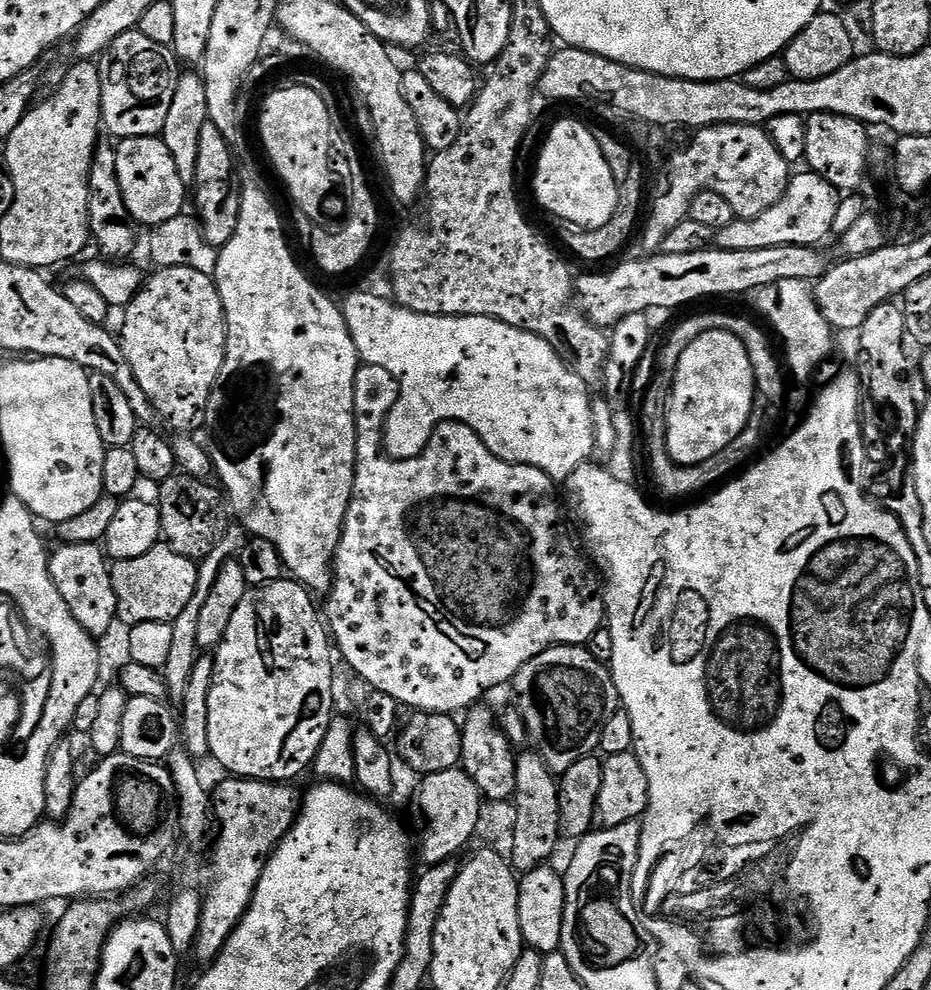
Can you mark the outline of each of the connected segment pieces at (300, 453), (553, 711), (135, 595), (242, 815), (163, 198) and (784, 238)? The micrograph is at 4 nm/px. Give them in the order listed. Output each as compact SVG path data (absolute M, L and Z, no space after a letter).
M252 168L243 169L242 183L240 185L240 213L238 214L238 226L234 230L234 238L226 242L223 248L219 249L217 268L214 277L216 289L222 298L224 307L224 321L228 327L228 341L224 347L224 372L236 372L236 364L252 364L252 360L268 360L268 364L276 367L280 376L280 412L284 412L284 420L278 420L280 428L274 428L274 434L268 440L260 442L260 452L248 460L248 464L240 464L240 468L219 468L215 471L218 476L224 472L224 479L219 483L226 493L226 500L232 503L234 511L240 515L238 524L245 533L266 538L278 550L285 569L290 573L291 579L307 588L309 593L327 594L332 589L332 561L336 554L336 546L340 541L340 533L344 528L344 515L348 509L348 502L352 497L352 482L356 472L356 419L354 418L354 378L356 371L362 363L358 350L354 346L354 338L350 338L350 330L344 321L344 314L339 303L336 304L324 292L319 292L314 285L308 281L308 276L296 265L292 252L288 249L288 240L284 237L284 224L276 213L270 197L264 193L262 185L256 181L256 172Z
M562 644L530 658L530 662L526 662L512 677L510 688L516 691L514 707L525 723L531 747L539 752L553 774L563 774L574 766L574 762L593 755L599 749L603 727L618 709L616 687L609 665L603 660L595 660L591 651L584 646Z
M167 543L156 544L146 554L111 565L112 585L116 595L116 619L124 626L142 622L172 622L185 610L195 594L198 582L197 561L178 554Z
M224 779L228 780L222 781L211 793L211 807L214 809L215 819L220 819L220 830L218 826L214 851L210 856L212 885L207 885L206 895L203 897L200 929L194 945L194 955L203 962L215 960L246 914L265 864L290 827L289 821L284 821L284 815L287 814L288 807L292 803L295 805L298 800L298 792L296 796L292 786L284 782Z
M143 136L142 138L124 139L115 145L117 153L117 171L119 185L122 188L123 201L129 216L135 223L148 225L148 228L155 228L168 220L183 213L184 202L188 186L182 182L181 175L170 155L163 137Z
M803 171L789 179L782 198L778 198L770 210L762 210L758 218L735 219L730 226L719 228L714 236L715 247L722 250L766 250L770 246L816 246L821 243L819 240L831 237L841 193L816 172Z

